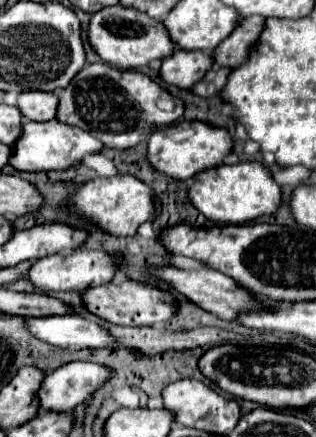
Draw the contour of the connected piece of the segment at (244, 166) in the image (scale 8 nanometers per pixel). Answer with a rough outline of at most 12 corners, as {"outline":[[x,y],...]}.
{"outline":[[258,161],[198,173],[188,199],[214,223],[274,213],[280,185]]}

